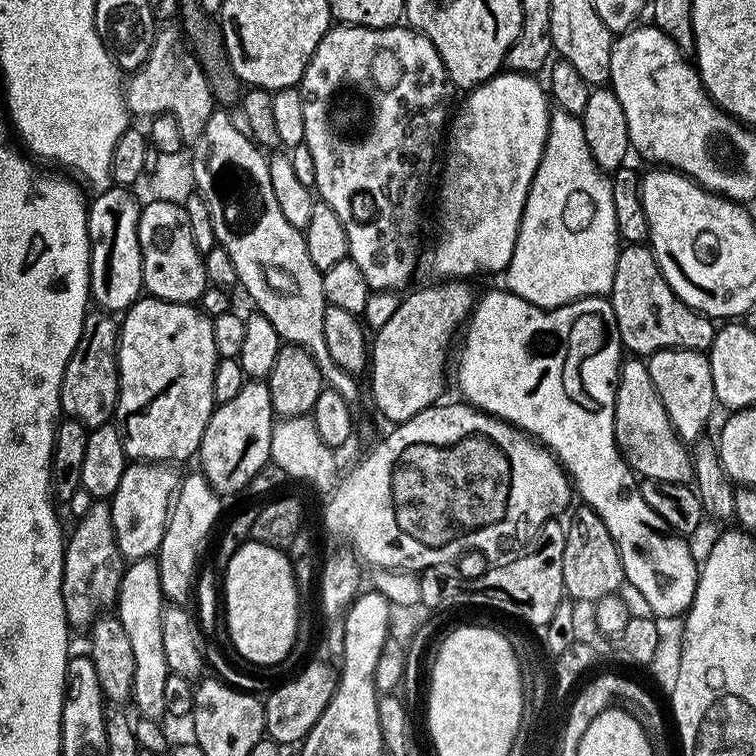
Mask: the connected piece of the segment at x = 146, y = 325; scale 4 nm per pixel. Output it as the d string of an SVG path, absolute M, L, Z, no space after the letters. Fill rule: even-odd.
M141 298L123 313L119 321L120 341L116 343L116 373L118 374L118 402L114 413L115 423L124 438L124 453L132 462L176 462L172 460L188 460L197 455L202 442L202 434L206 434L206 426L212 417L214 401L214 370L216 369L216 347L214 346L213 317L204 315L199 307L190 304L171 304L155 298Z

